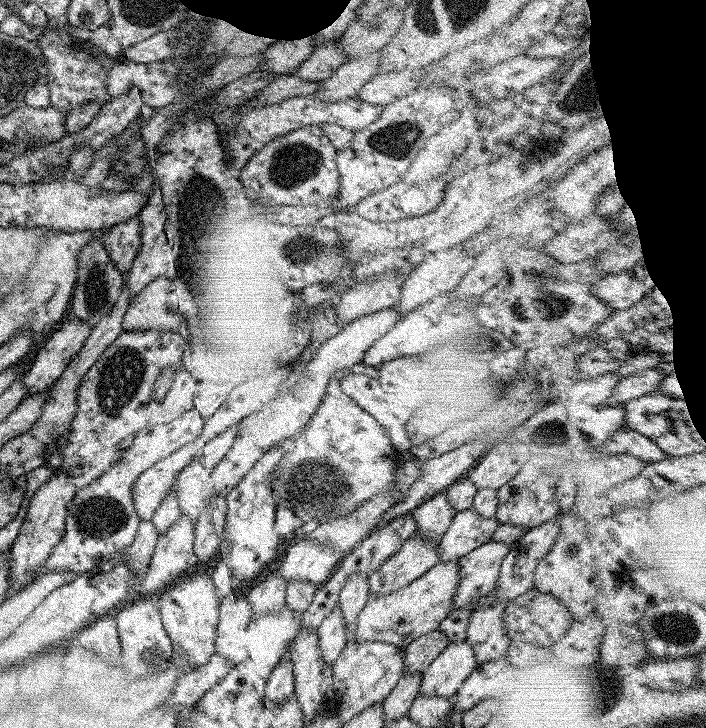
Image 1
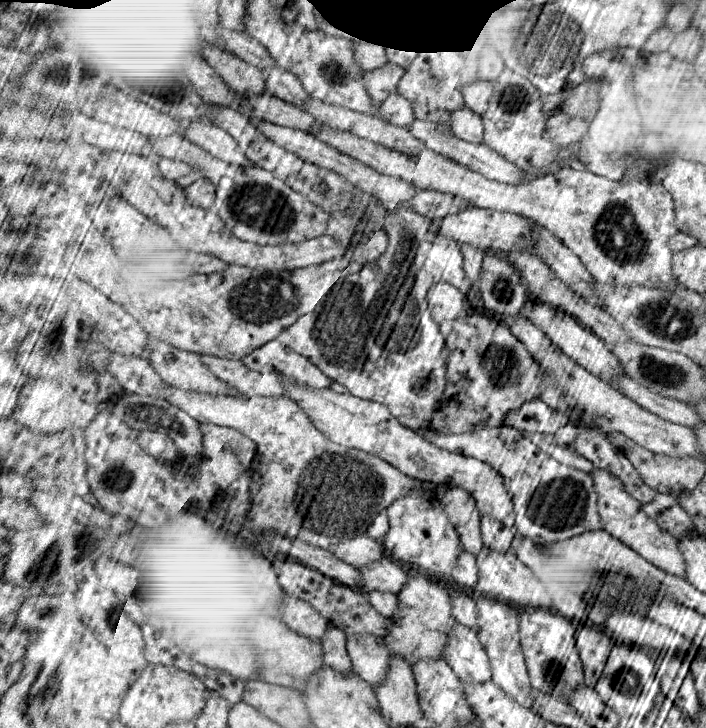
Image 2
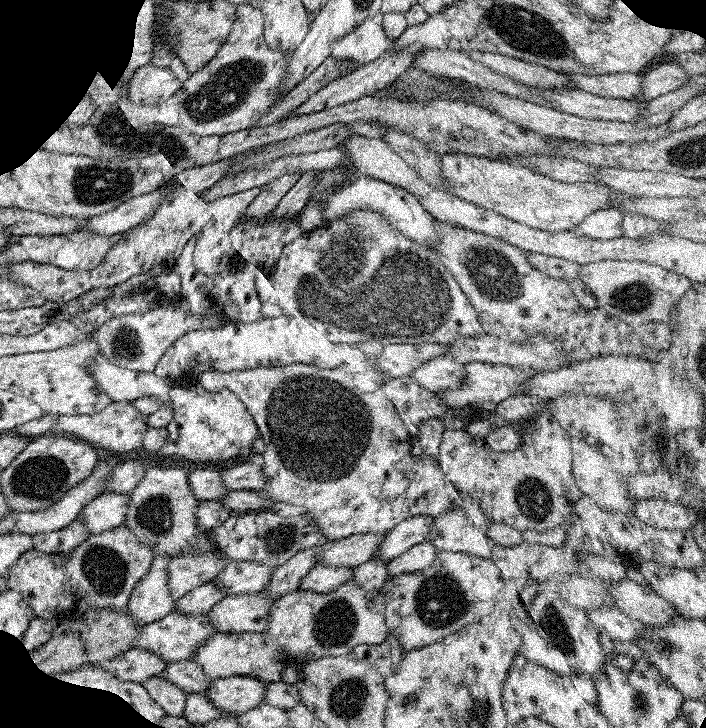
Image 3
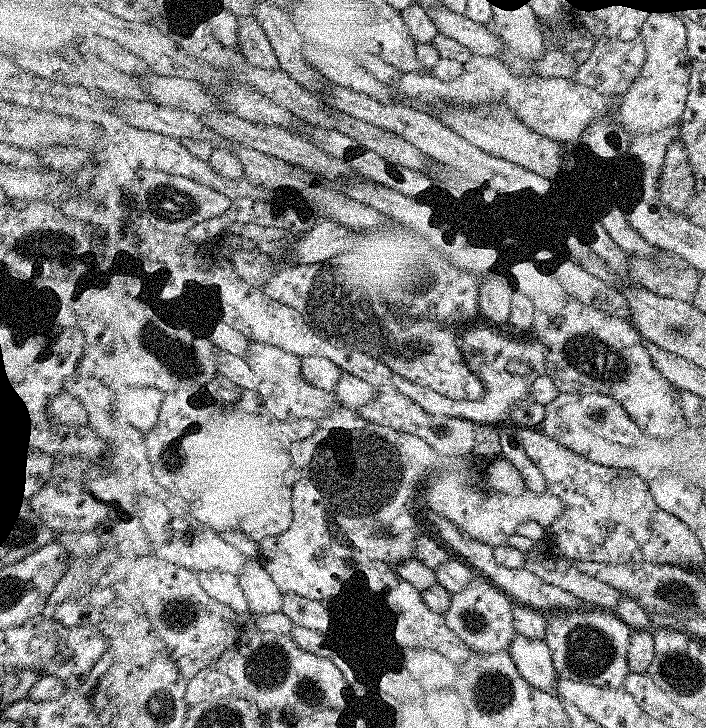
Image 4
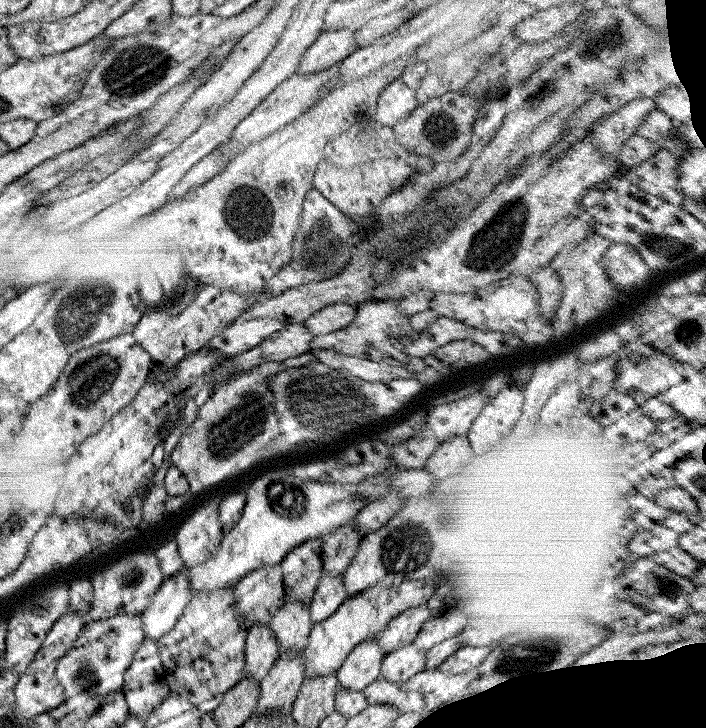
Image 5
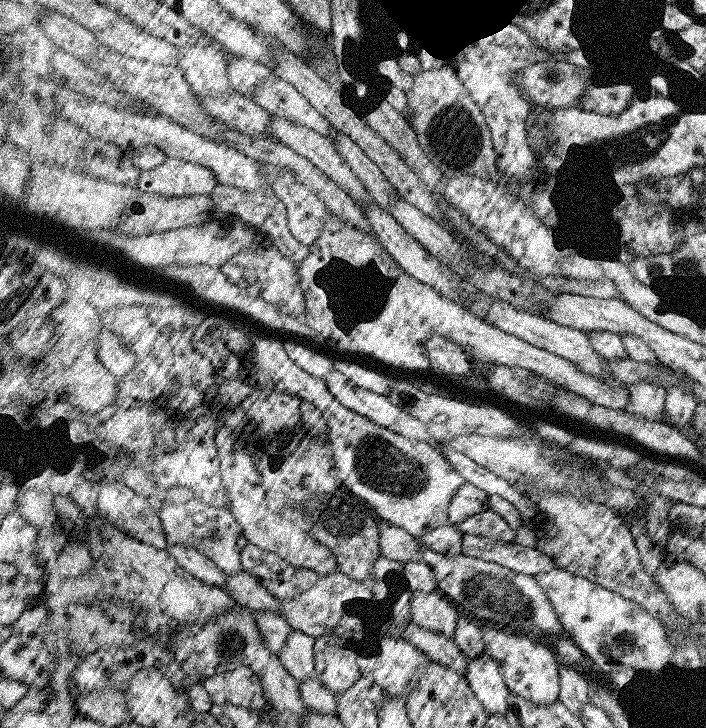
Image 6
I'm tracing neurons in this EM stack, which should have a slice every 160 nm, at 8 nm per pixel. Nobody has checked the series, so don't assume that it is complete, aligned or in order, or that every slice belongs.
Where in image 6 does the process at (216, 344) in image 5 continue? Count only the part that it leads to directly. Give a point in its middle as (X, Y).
(373, 381)

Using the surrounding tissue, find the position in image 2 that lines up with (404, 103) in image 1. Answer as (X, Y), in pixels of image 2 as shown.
(132, 155)

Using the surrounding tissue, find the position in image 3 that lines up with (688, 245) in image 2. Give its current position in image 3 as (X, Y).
(169, 74)

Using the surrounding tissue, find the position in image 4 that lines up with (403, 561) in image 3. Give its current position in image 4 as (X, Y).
(235, 593)

